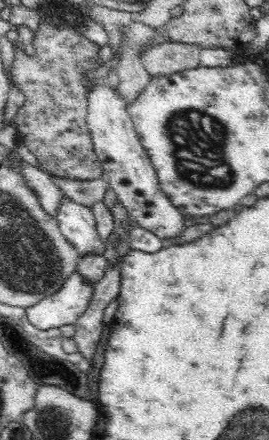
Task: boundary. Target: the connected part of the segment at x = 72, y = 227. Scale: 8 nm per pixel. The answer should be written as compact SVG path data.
M64 196L58 208L58 226L67 240L83 255L103 253L105 246L97 233L91 208Z

